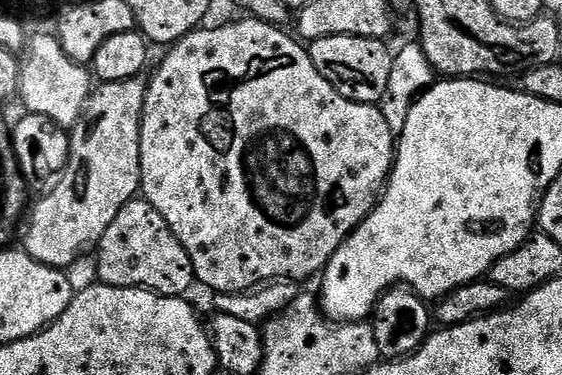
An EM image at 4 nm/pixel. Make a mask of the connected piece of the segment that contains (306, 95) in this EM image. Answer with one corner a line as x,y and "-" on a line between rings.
242,17
239,23
226,23
223,27
203,26
196,31
190,31
179,43
173,44
169,48
170,51
162,59
162,64
155,69
154,75
149,76
150,84
146,90
146,100
144,101
144,113
142,114
142,124
140,125
140,177
142,178
142,186
140,188
141,198
147,199
152,205
152,209
156,209
156,213
160,213
160,217
164,217
164,221
168,221
168,229
172,229
172,233
176,233
176,241
180,241
180,245
184,245
184,253
188,253
188,257
192,261
192,269
194,270
195,280
199,284
203,283
206,287
211,287
211,292
220,295
241,295
245,292
255,290
263,285
269,284
271,281
303,281
309,275
317,276
319,272
325,268
328,260
336,253
336,249
340,249
340,245
347,239
357,227
362,224
370,212
378,206
379,198
390,178
390,172
394,170
394,160
396,158
396,132
388,125
388,121
384,121
384,113
381,106
372,103
357,103
348,97
341,95
339,91
332,86
324,77
320,77
320,73
316,69
316,65
312,65
312,57
309,50
293,34
285,35
281,26
266,23
263,19
255,19
253,17

